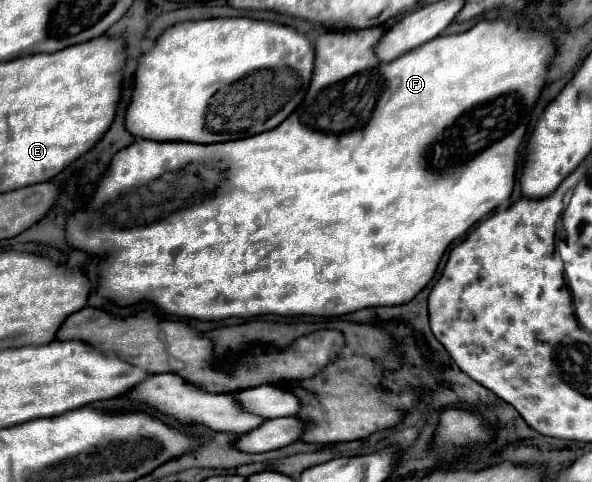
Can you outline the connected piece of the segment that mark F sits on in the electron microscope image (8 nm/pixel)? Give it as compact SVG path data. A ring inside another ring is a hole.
M481 20L477 22L471 30L463 32L463 34L455 34L455 36L439 36L435 40L429 40L427 44L399 56L397 60L389 62L389 64L381 64L375 56L373 56L373 46L379 42L379 36L383 34L381 28L367 28L367 30L347 30L347 32L325 32L313 38L313 46L315 46L315 70L311 76L311 84L307 88L307 94L303 98L303 102L275 128L275 130L267 130L263 134L255 134L249 138L241 138L241 140L233 140L233 142L221 142L221 144L191 144L191 142L153 142L153 140L135 139L133 144L123 148L111 158L109 168L103 172L103 178L99 180L93 196L89 198L85 208L75 210L65 224L65 240L71 248L75 250L83 250L89 256L97 256L97 292L103 300L113 302L121 308L125 306L133 306L137 302L153 302L159 310L163 310L169 316L179 316L179 318L191 318L191 320L201 320L201 322L221 322L227 318L257 318L257 316L285 316L285 318L293 318L293 316L323 316L323 318L333 318L333 316L343 316L343 314L351 314L363 308L375 308L375 306L397 306L397 304L407 304L415 298L415 294L419 294L435 276L435 270L439 266L439 260L443 256L443 252L447 250L447 246L463 236L475 222L479 222L483 216L487 216L489 212L493 212L495 208L499 208L503 202L509 200L511 192L513 192L513 182L515 182L515 166L517 166L517 152L519 146L523 142L523 134L527 130L527 116L529 110L533 108L549 62L551 62L551 54L553 54L553 44L551 38L543 32L525 32L519 30L515 24L505 22L505 20ZM209 170L217 172L217 178L211 180L213 174Z

